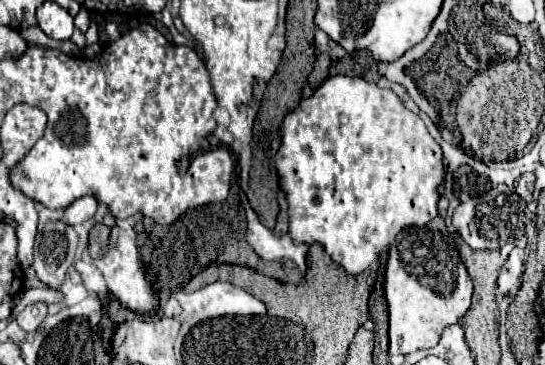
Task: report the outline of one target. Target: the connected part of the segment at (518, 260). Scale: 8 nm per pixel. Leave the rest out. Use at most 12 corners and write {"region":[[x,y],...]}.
{"region":[[514,248],[500,270],[498,292],[520,288],[524,248]]}

